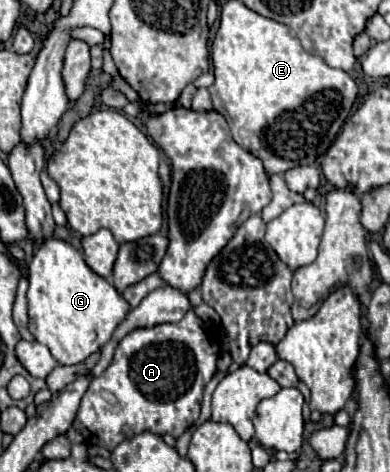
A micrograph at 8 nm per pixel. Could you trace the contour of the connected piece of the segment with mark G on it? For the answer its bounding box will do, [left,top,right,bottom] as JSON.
[29,238,131,364]

